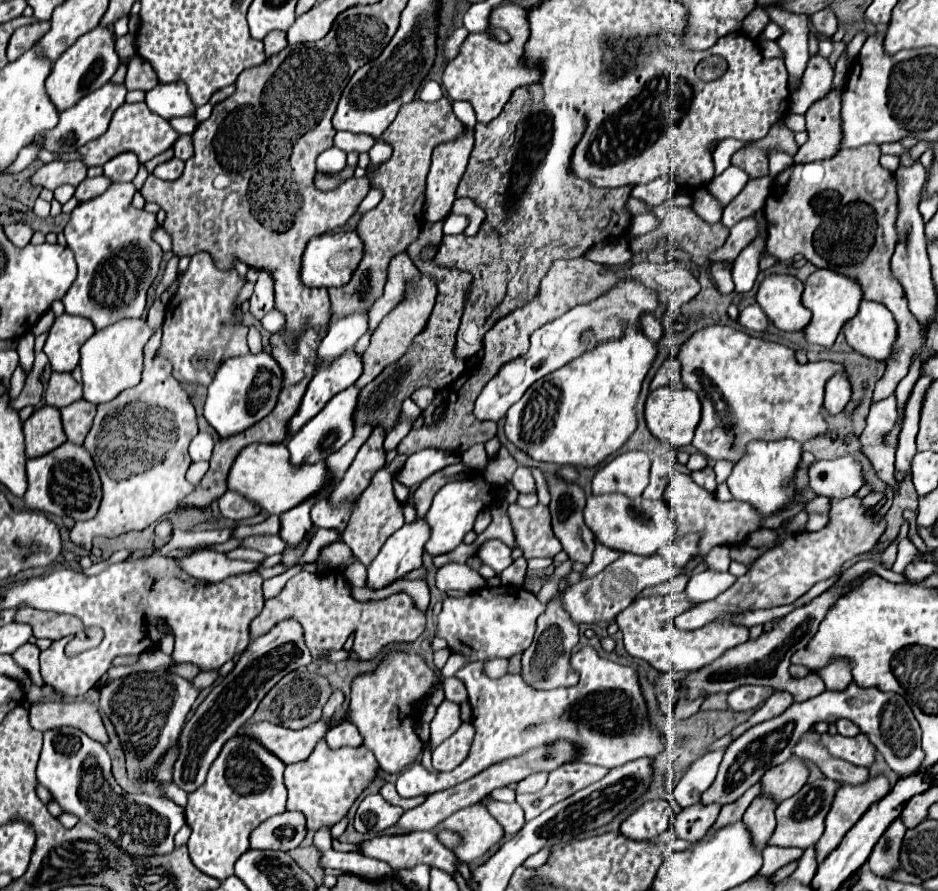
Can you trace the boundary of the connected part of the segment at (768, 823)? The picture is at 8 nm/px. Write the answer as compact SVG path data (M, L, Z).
M759 795L753 799L753 803L749 805L749 809L743 815L745 825L749 827L749 831L753 831L753 841L761 849L765 847L765 839L769 837L769 833L773 833L775 809L777 809L775 799L767 797L767 795Z

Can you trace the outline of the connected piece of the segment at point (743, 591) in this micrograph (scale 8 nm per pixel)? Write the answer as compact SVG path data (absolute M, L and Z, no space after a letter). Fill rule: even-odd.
M859 497L831 499L829 523L821 531L815 531L815 533L795 533L795 535L787 537L781 545L777 545L771 551L767 551L765 555L761 555L751 565L751 569L743 577L737 577L737 581L725 593L721 593L719 597L715 597L711 601L699 603L697 607L691 607L683 615L679 615L677 621L675 621L677 627L679 629L685 629L685 631L693 631L693 629L699 629L705 623L715 621L717 617L727 615L727 613L743 613L743 611L751 611L751 609L767 609L767 607L791 605L795 599L799 599L801 595L805 595L817 581L823 581L823 579L833 577L841 569L841 565L845 561L849 561L855 555L861 555L861 553L869 551L879 541L879 537L885 531L885 519L883 517L881 519L875 519L877 513L879 513L879 507L875 507L875 509L873 507L863 507L863 501Z

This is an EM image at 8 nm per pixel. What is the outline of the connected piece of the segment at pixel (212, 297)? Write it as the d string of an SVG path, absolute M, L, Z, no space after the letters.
M205 253L191 257L187 271L177 277L177 291L167 303L163 323L161 355L171 359L173 375L183 383L209 385L223 363L225 351L232 351L232 358L249 353L248 328L235 321L237 307L233 307L245 279L239 279L237 271L219 271L213 267L213 259Z

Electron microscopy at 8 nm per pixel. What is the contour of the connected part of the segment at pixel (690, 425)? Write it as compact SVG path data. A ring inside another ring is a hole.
M661 387L657 391L651 391L645 403L645 419L649 431L659 437L661 441L667 441L672 447L685 447L691 443L695 435L695 427L701 419L701 403L699 397L691 389L675 389L675 387Z

